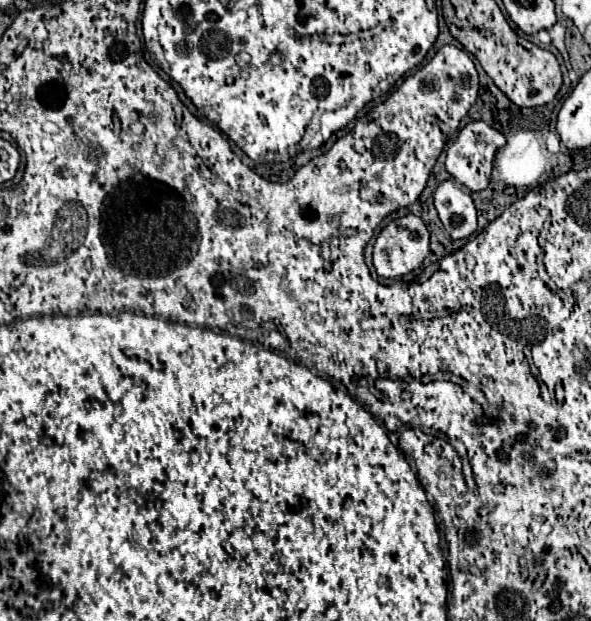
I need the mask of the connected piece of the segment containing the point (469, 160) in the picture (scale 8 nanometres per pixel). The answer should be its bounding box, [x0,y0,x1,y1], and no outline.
[445,122,505,192]

